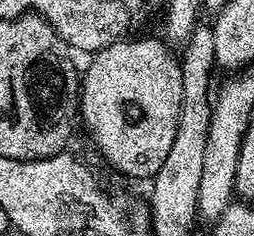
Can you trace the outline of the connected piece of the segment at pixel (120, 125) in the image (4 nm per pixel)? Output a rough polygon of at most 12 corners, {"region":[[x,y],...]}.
{"region":[[156,38],[91,55],[79,117],[128,178],[174,144],[182,72]]}

